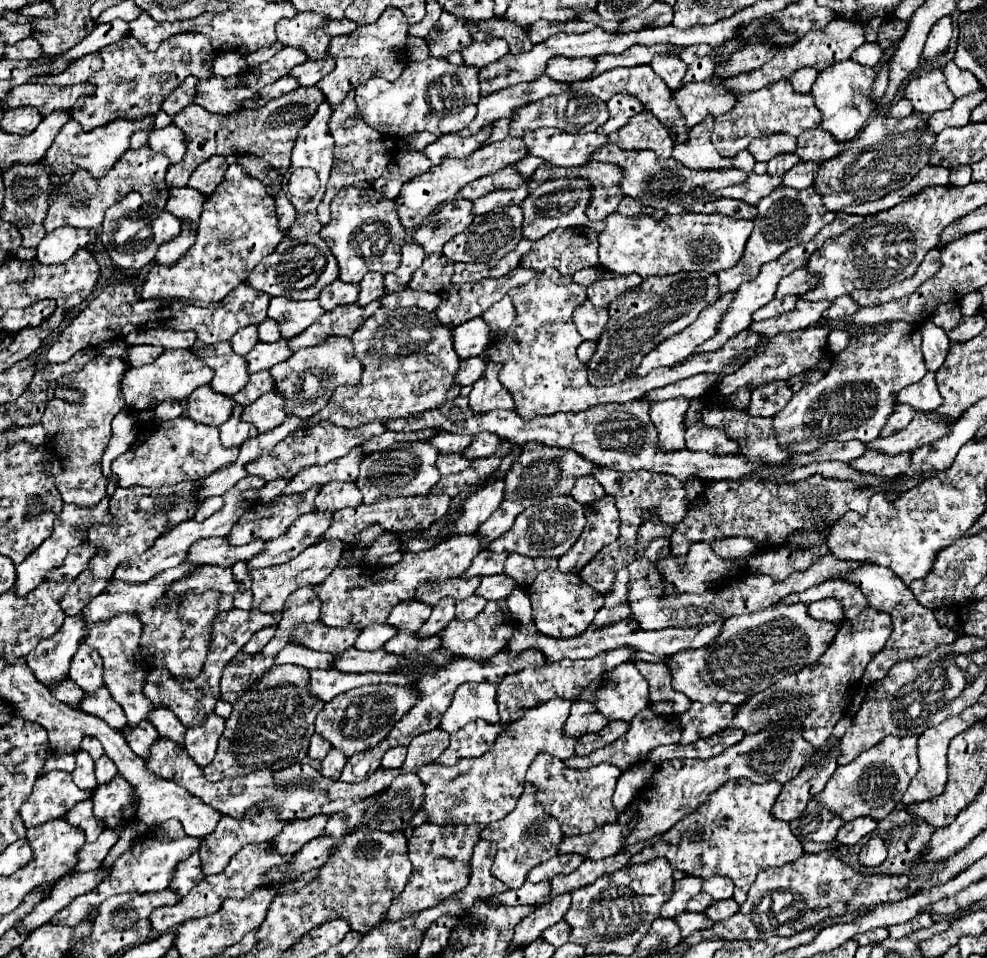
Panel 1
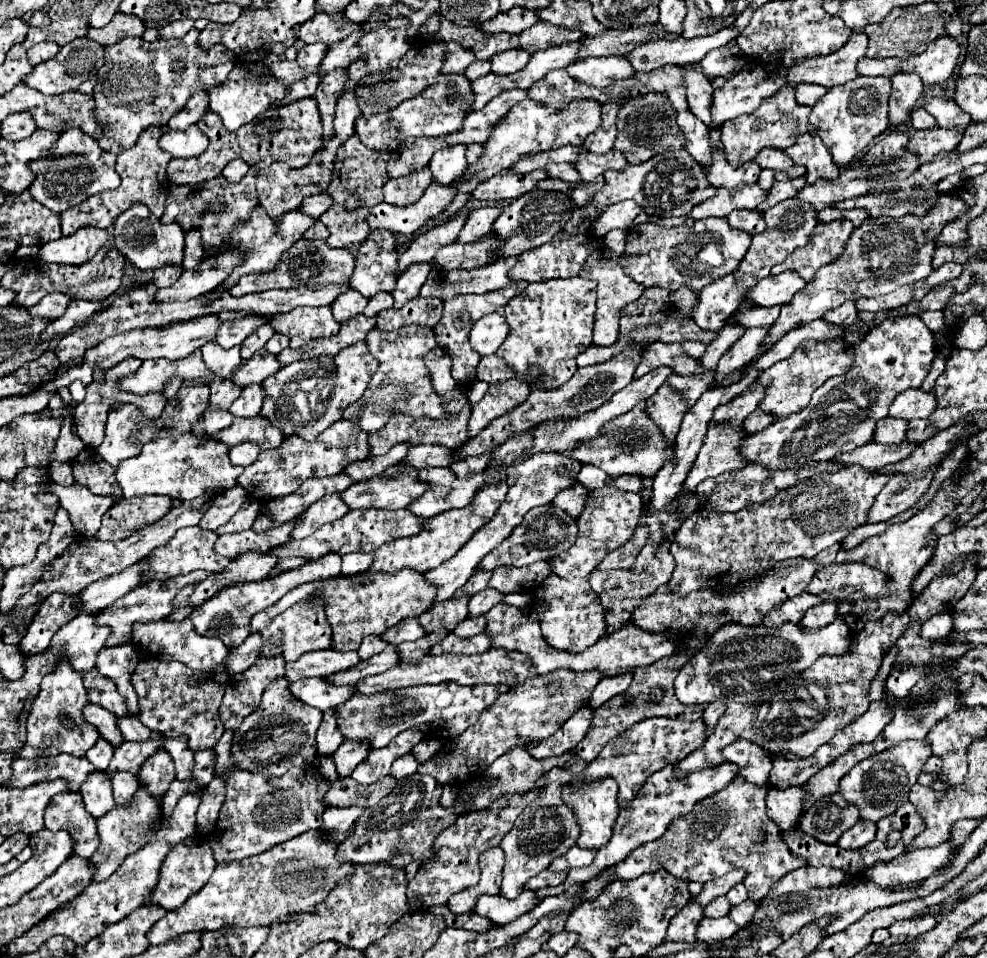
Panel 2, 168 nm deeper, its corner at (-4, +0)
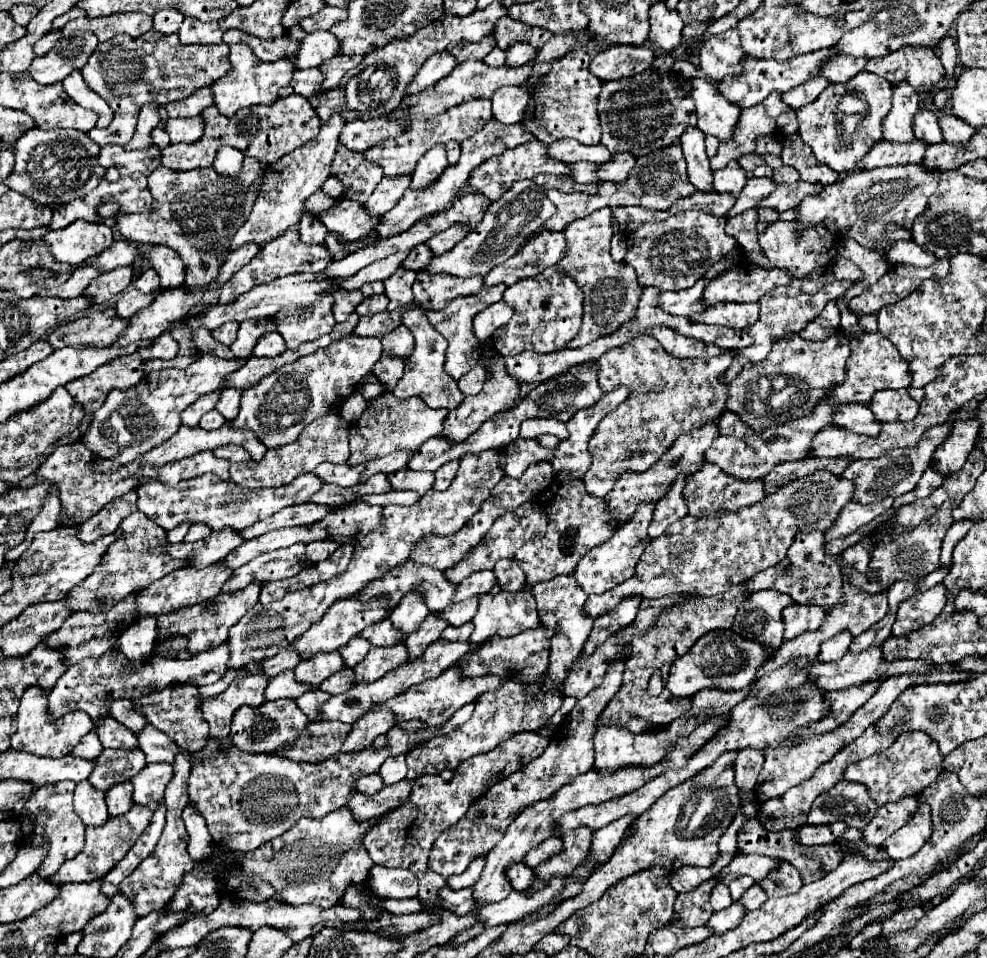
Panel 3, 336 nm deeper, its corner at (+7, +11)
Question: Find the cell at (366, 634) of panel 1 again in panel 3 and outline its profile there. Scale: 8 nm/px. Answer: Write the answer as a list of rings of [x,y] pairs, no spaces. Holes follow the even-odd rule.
[[[352,637],[342,649],[340,649],[340,653],[342,653],[342,657],[344,657],[344,661],[346,661],[346,667],[354,667],[358,661],[362,661],[362,657],[366,657],[366,653],[368,653],[368,649],[370,649],[370,641],[366,641],[364,637]]]

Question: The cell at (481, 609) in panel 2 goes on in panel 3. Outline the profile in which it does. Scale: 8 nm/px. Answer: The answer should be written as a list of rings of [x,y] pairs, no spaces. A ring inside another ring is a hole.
[[[478,595],[468,597],[460,603],[450,603],[446,609],[442,609],[442,617],[450,623],[450,625],[462,625],[466,621],[470,621],[476,613],[478,607]]]

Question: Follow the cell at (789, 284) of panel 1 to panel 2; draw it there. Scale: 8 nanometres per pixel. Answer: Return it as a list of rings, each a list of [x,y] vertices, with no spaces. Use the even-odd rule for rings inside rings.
[[[783,272],[779,276],[767,276],[759,280],[745,296],[753,306],[783,306],[805,286],[805,280],[797,272]]]

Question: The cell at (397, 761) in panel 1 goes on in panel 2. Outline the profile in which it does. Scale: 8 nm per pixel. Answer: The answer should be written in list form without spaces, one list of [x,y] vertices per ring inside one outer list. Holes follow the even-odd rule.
[[[409,752],[409,754],[405,754],[405,756],[401,756],[401,758],[397,758],[397,760],[393,762],[391,776],[393,776],[395,780],[403,780],[403,778],[415,774],[415,770],[417,770],[417,760],[415,760],[415,756]]]

